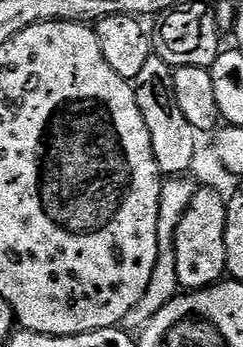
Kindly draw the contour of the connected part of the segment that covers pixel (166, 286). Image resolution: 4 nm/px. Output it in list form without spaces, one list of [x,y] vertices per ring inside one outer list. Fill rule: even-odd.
[[[181,175],[163,182],[160,190],[160,210],[158,211],[158,259],[154,263],[154,271],[150,275],[150,283],[142,294],[142,299],[124,316],[122,325],[128,331],[143,330],[145,325],[166,307],[181,292],[178,283],[178,263],[176,262],[176,228],[182,223],[182,215],[190,207],[190,199],[196,194],[197,186],[192,185],[191,176]]]

